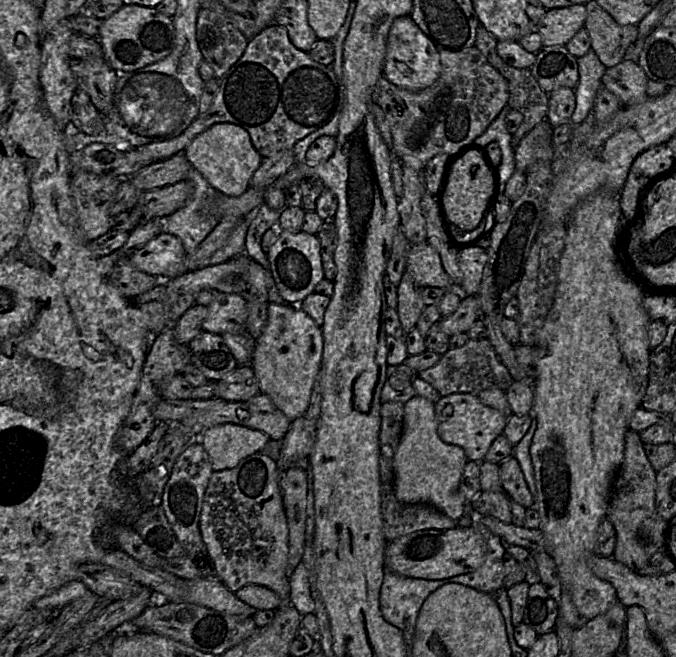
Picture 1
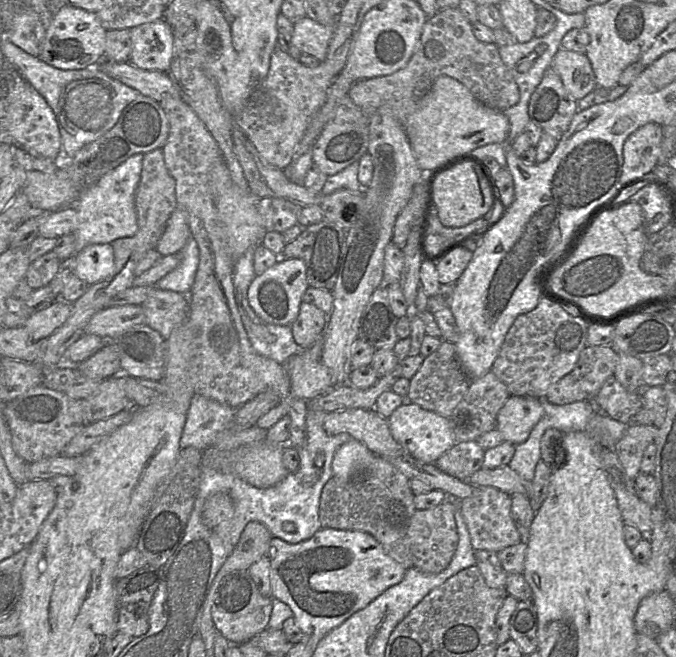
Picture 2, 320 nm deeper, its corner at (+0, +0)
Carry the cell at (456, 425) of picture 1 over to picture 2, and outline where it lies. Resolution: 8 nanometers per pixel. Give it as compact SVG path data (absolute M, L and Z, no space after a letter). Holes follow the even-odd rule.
M410 401L404 402L387 418L390 432L409 454L418 462L434 463L455 444L454 431L448 417L428 411Z

